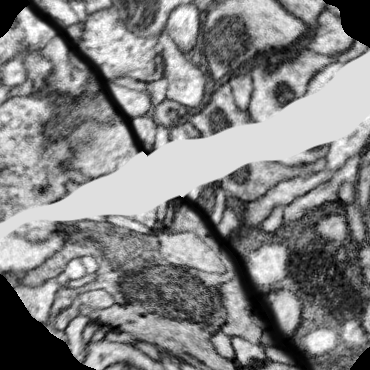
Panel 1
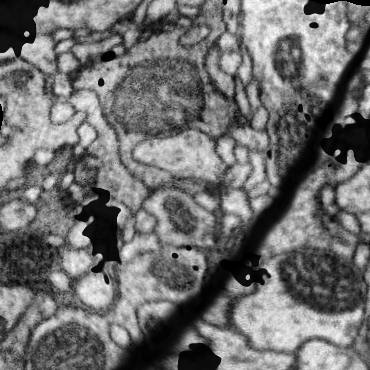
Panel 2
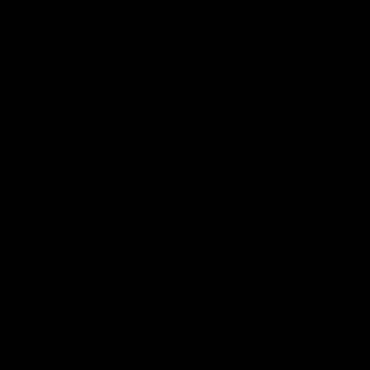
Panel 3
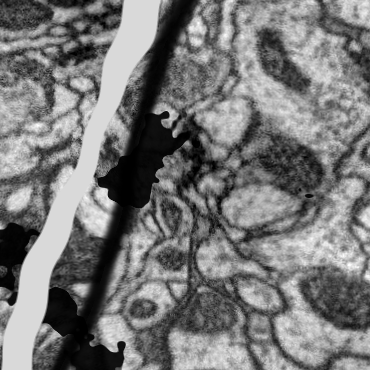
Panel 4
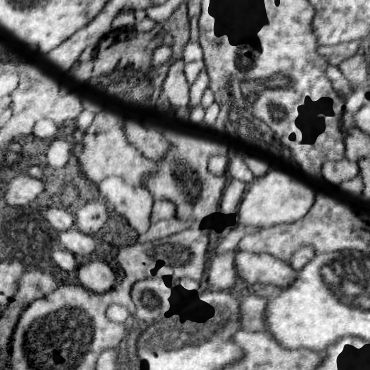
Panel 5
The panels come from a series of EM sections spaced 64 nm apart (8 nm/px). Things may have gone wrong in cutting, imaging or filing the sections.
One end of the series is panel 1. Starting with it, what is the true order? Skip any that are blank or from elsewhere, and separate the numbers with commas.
1, 4, 2, 5

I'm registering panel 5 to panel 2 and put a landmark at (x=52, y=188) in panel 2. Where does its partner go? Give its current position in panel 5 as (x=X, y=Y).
(x=59, y=164)

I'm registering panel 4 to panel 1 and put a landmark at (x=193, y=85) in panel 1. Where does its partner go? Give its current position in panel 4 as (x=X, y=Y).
(x=212, y=264)

